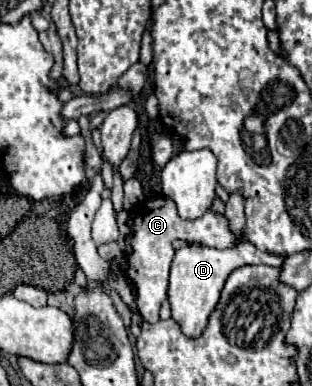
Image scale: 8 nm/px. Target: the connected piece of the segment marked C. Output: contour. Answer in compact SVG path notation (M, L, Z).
M156 198L144 202L136 214L132 210L132 254L128 256L128 278L132 286L136 286L138 296L138 310L144 322L154 324L160 320L160 304L168 294L168 270L172 262L172 242L174 240L186 240L186 242L200 242L204 246L212 248L234 248L236 242L246 240L246 230L234 232L230 230L230 224L226 222L224 214L214 212L212 208L196 220L182 220L178 216L178 208L170 198Z

